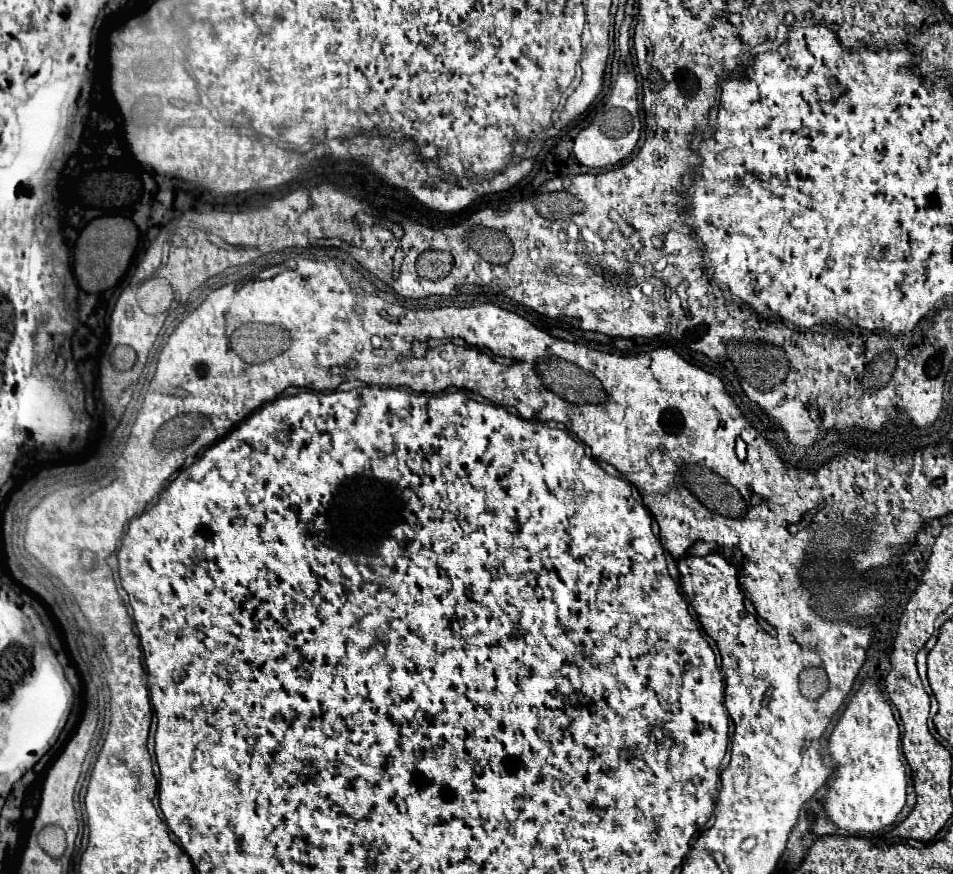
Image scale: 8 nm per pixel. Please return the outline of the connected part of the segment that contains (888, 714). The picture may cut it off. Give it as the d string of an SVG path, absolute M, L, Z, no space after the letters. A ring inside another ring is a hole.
M867 679L863 687L855 693L855 697L849 701L843 715L839 717L829 737L829 755L833 757L837 769L837 777L825 799L825 811L829 819L837 827L853 833L875 833L893 825L895 817L901 813L907 799L907 771L899 751L899 725L875 681Z

